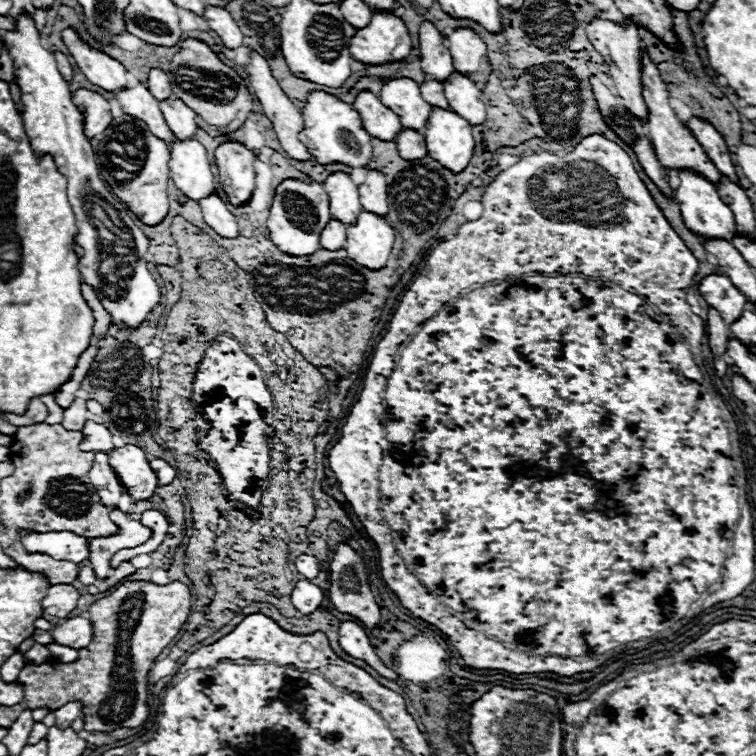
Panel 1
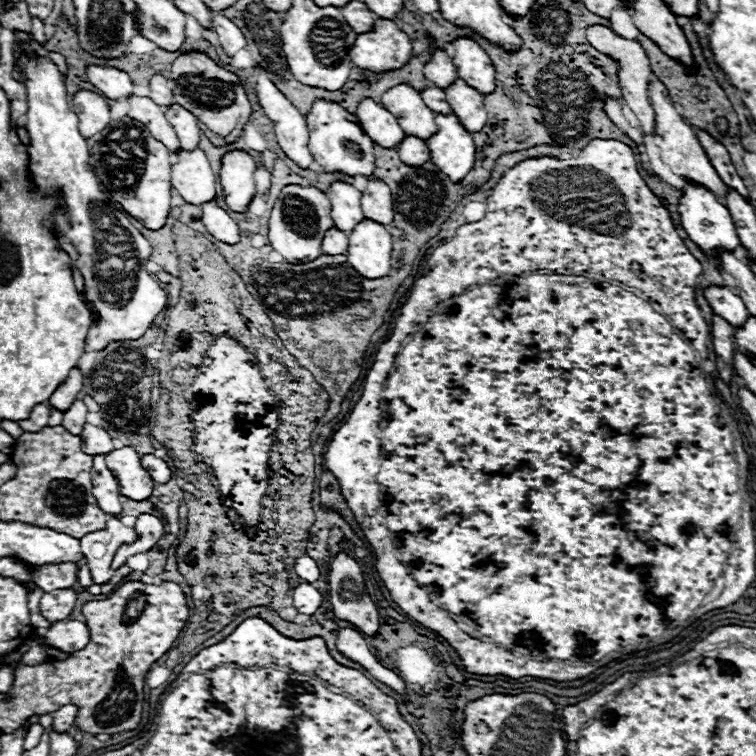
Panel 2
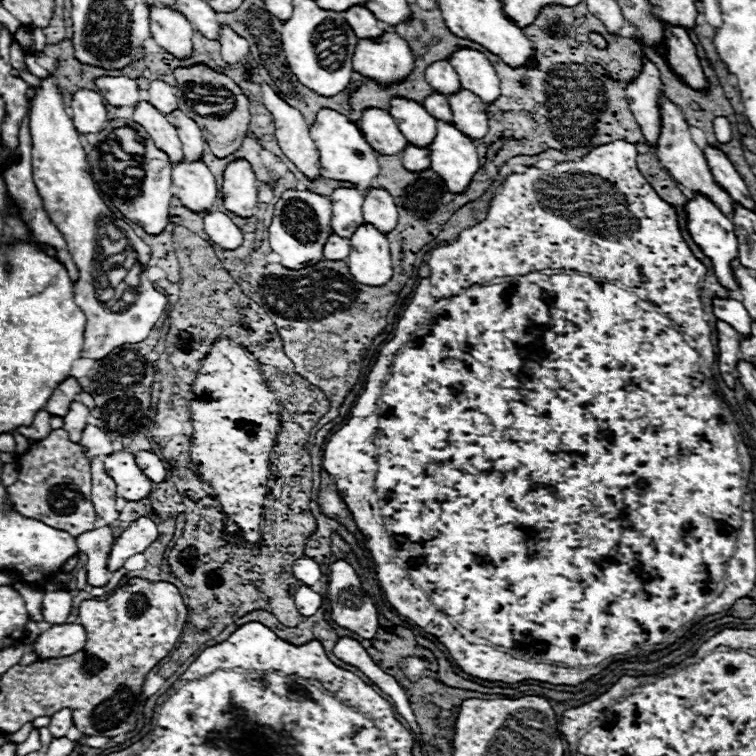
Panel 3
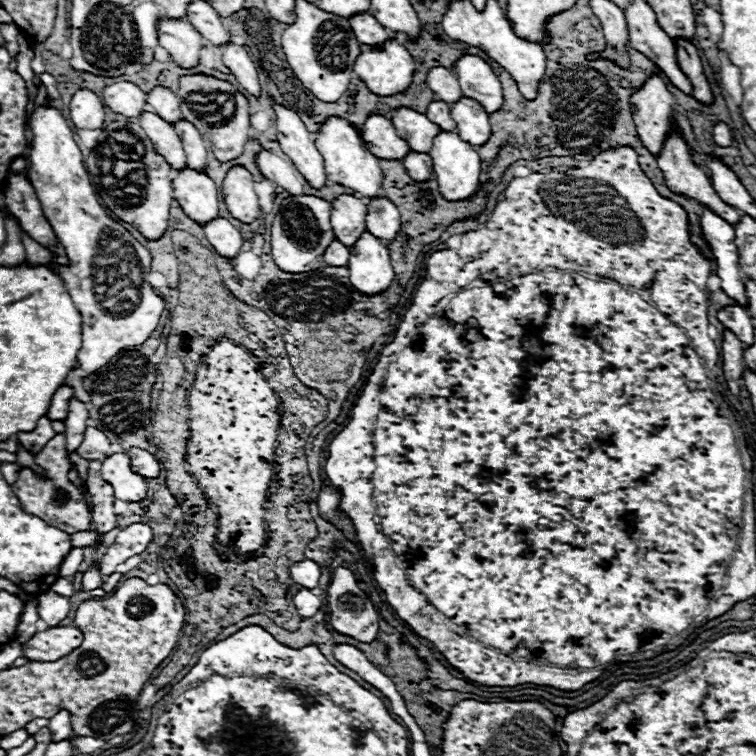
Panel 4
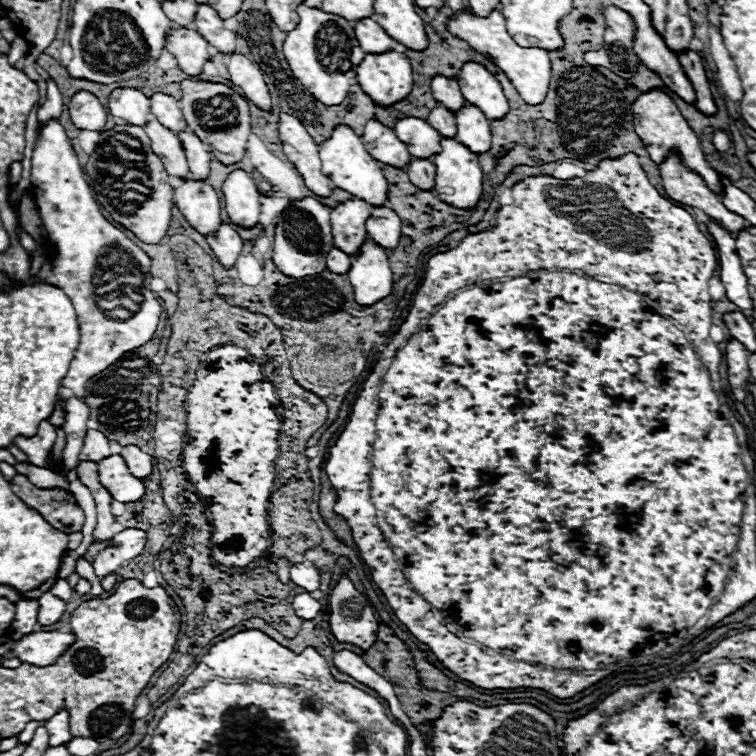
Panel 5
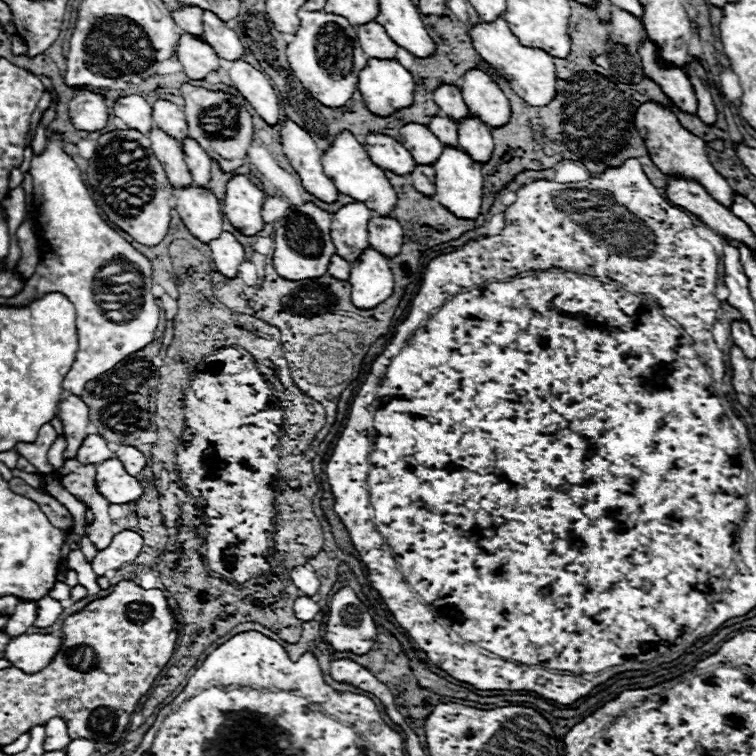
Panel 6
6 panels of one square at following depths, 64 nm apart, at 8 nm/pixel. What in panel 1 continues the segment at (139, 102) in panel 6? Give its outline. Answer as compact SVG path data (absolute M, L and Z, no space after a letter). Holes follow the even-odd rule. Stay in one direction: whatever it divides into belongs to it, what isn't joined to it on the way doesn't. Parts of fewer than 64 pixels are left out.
M70 26L64 28L62 40L64 40L64 46L68 48L68 52L72 54L72 58L76 60L76 66L84 72L84 76L88 76L88 80L92 84L96 84L108 92L116 92L116 90L128 86L124 66L118 60L110 58L100 48L86 42L74 28L70 28Z

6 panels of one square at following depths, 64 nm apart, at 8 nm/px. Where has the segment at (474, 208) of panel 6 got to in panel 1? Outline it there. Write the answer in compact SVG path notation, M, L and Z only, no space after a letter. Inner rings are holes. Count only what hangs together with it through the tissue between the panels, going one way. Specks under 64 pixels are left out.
M432 106L424 140L428 154L452 172L462 172L474 152L472 126L454 110Z

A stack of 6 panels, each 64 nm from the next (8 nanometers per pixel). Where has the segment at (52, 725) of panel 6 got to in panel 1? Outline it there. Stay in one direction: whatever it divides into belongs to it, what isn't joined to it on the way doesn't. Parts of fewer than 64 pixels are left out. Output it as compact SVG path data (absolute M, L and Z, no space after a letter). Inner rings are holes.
M68 702L68 704L64 704L53 711L53 714L56 718L56 727L66 729L76 718L82 716L82 704L80 702Z

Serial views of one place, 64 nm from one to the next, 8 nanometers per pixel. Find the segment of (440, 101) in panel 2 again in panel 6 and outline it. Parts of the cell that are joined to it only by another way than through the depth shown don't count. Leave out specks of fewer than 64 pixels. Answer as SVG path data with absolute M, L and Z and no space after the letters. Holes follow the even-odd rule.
M434 116L428 124L428 128L432 128L432 132L436 132L436 136L444 142L444 144L452 144L452 146L458 146L458 124L448 118L448 116Z

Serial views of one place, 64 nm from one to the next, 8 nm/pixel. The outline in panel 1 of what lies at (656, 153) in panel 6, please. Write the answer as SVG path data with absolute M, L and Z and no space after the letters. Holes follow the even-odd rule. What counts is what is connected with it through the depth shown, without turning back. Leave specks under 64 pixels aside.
M592 18L586 24L586 36L592 42L592 46L600 52L608 66L608 74L612 78L614 90L624 98L624 104L630 112L636 116L646 116L646 104L642 98L642 86L640 86L640 38L638 38L638 26L632 20L626 20L626 26L620 26L606 18Z

